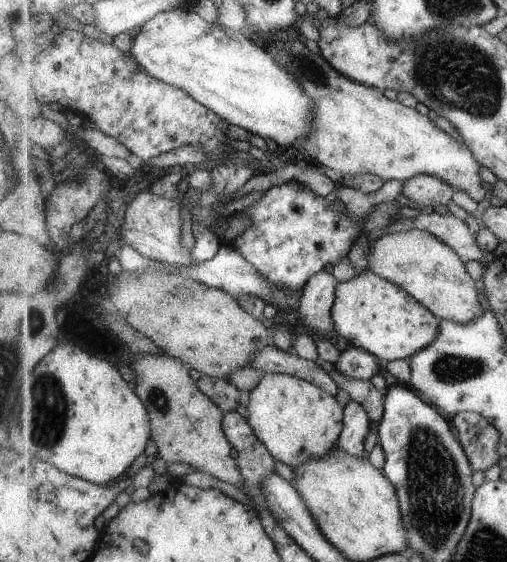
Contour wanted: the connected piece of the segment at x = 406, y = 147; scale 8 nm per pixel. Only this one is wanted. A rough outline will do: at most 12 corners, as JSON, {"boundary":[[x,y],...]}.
{"boundary":[[260,42],[315,102],[297,150],[386,182],[490,189],[466,144],[308,50]]}

